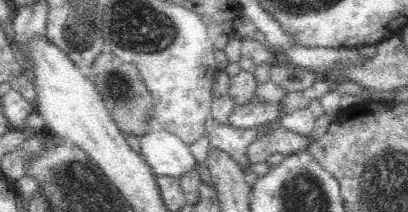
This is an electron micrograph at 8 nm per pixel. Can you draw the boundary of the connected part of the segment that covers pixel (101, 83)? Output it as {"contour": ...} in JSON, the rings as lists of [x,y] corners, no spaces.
{"contour":[[[101,51],[86,73],[88,80],[94,83],[95,90],[101,95],[103,104],[117,128],[123,134],[138,138],[145,136],[152,128],[150,122],[154,117],[154,102],[139,70],[133,64],[125,63],[115,54]]]}

